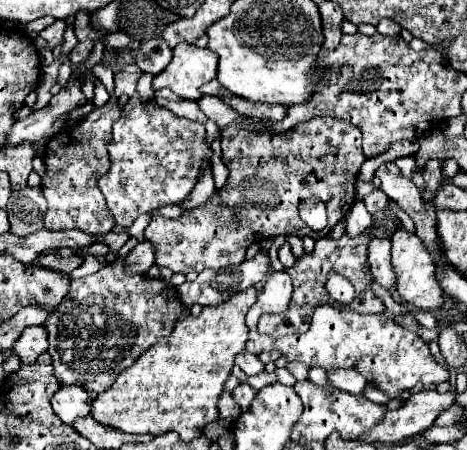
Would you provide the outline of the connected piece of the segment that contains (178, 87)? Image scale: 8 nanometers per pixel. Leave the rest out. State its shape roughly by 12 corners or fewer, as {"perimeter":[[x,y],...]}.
{"perimeter":[[191,43],[177,45],[153,89],[199,99],[217,75],[219,55]]}

